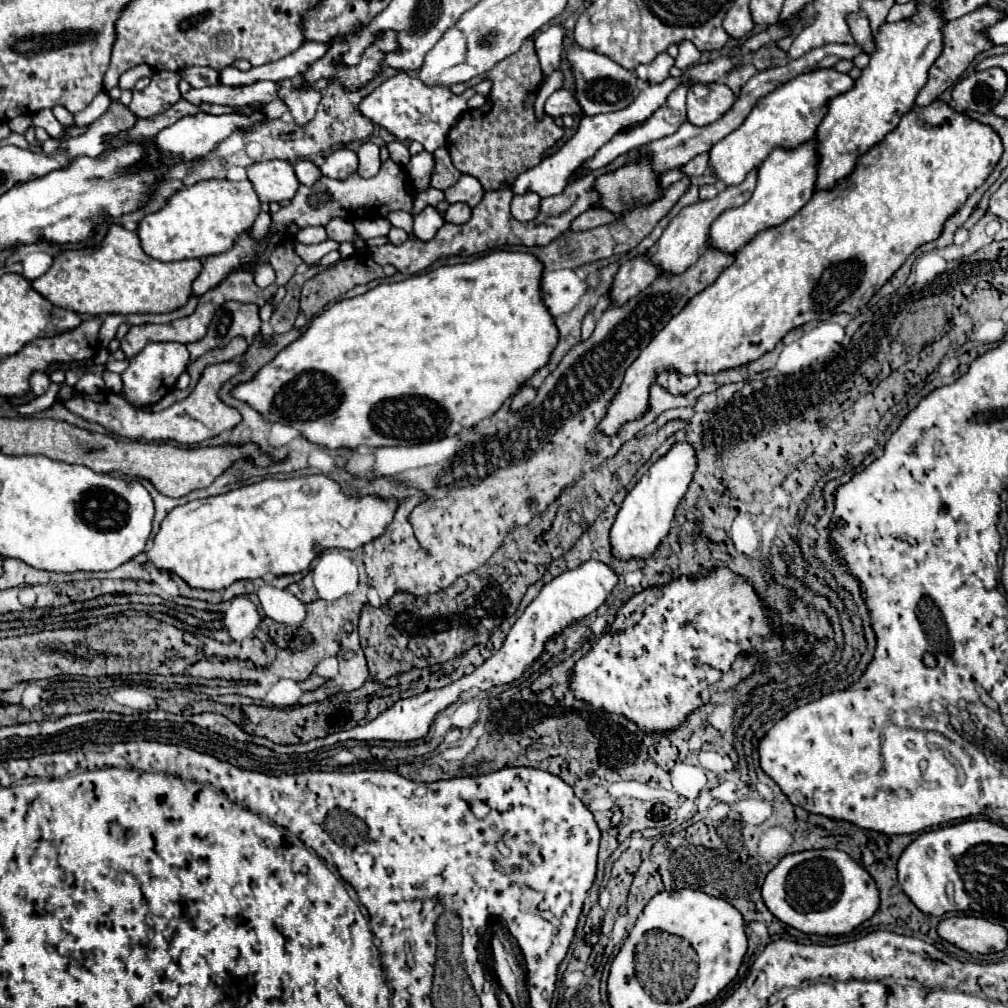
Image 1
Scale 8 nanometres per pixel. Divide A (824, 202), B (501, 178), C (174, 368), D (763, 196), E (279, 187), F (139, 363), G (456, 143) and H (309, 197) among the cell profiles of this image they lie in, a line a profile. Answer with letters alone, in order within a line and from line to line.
A
B G
C F
D
E
H

